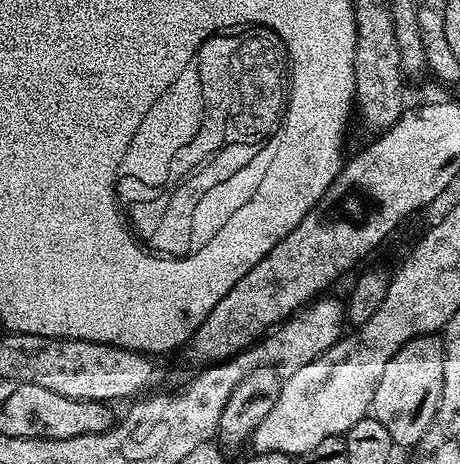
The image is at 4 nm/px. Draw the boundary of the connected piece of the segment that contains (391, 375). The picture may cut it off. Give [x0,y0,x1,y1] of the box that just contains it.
[371,334,444,447]

